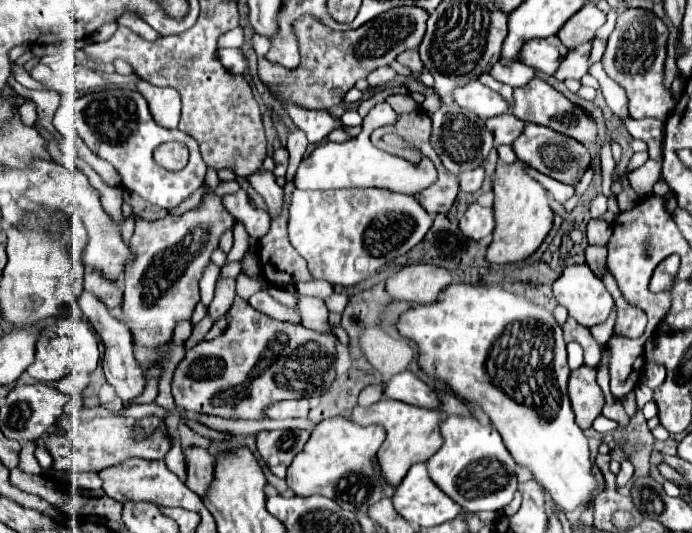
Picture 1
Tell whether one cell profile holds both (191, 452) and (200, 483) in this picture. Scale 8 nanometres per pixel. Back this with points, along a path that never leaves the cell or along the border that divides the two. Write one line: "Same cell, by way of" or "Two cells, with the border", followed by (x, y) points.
Same cell, by way of (200, 481)

